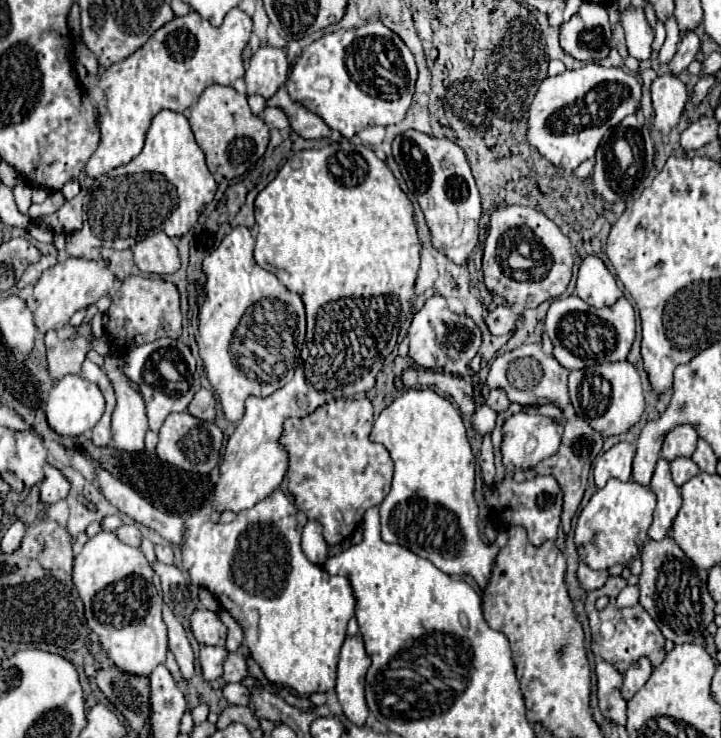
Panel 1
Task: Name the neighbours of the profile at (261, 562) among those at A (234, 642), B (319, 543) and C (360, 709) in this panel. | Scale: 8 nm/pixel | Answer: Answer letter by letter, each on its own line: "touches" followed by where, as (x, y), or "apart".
A: touches (236, 620)
B: touches (304, 553)
C: touches (338, 662)

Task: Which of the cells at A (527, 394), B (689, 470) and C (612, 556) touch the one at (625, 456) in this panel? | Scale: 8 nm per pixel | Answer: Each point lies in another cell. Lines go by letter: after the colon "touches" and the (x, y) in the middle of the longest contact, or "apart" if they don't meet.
A: apart
B: apart
C: touches (614, 478)

